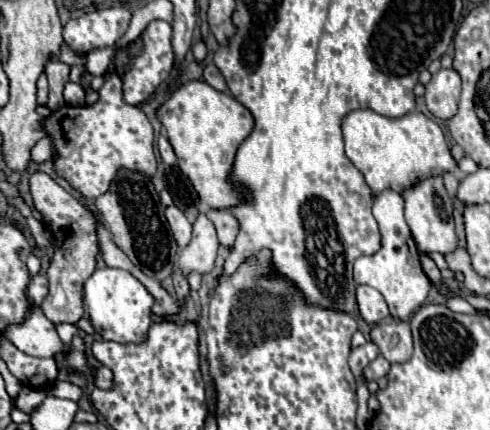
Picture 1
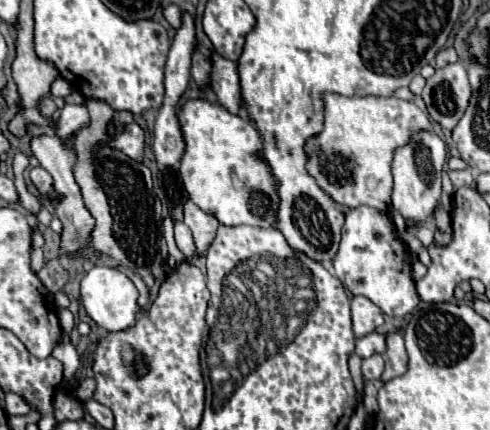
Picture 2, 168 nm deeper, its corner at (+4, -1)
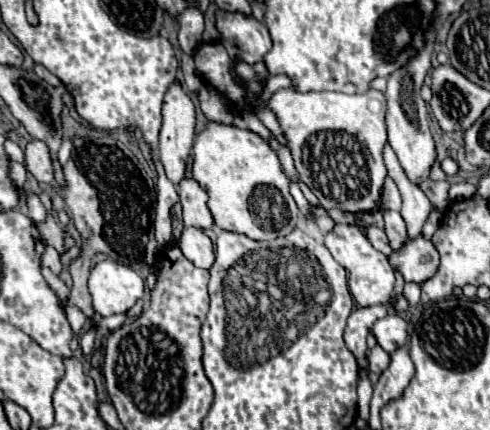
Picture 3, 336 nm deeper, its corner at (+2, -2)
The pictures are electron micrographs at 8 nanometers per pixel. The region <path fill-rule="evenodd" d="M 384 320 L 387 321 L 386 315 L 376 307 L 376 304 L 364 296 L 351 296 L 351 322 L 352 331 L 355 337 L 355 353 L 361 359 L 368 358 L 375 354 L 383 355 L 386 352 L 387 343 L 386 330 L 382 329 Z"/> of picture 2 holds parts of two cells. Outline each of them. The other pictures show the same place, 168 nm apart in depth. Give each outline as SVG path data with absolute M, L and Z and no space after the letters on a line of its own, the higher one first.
M351 296L351 322L355 339L382 330L386 315L364 296Z
M374 330L366 336L355 339L355 353L360 356L361 359L368 358L375 354L383 355L386 352L387 332L386 330Z

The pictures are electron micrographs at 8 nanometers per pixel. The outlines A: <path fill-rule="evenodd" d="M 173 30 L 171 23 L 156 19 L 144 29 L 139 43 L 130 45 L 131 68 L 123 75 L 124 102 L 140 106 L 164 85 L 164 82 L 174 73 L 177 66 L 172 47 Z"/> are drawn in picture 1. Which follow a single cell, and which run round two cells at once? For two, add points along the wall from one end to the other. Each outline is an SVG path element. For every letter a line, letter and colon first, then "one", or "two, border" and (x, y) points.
A: one

